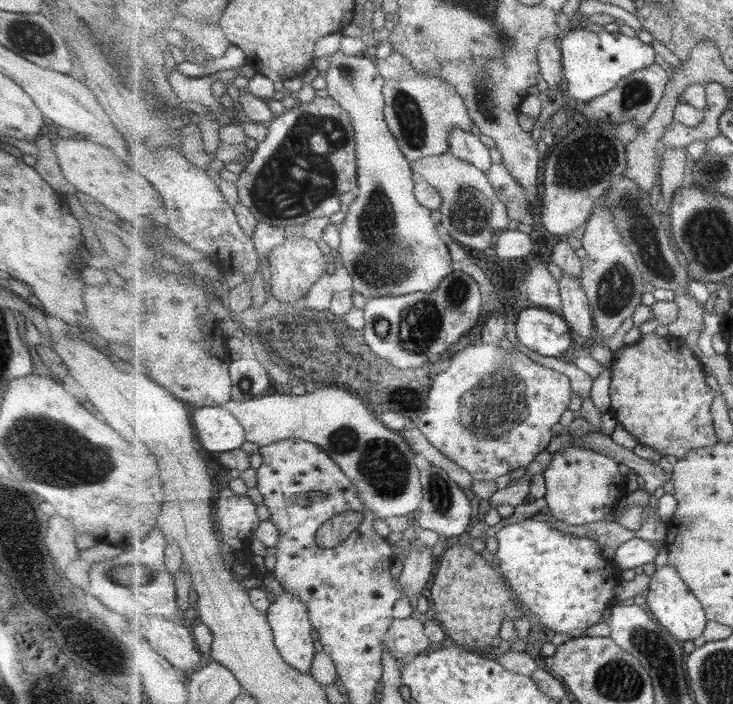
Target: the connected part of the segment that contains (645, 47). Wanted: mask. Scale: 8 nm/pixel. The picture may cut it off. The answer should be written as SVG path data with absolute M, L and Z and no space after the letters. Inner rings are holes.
M582 25L568 28L559 41L559 47L562 49L568 92L579 102L589 102L607 94L633 72L649 68L657 62L655 48L637 37L627 36L621 31L610 33L602 30L595 33L584 29Z

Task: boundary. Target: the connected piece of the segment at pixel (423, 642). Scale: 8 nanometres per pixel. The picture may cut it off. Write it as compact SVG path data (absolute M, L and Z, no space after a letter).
M411 617L396 619L384 639L385 650L390 650L400 663L407 654L420 655L431 644L424 622Z

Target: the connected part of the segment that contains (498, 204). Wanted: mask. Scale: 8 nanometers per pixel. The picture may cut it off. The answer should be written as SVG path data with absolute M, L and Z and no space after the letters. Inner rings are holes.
M450 152L442 156L427 156L427 159L412 164L414 174L423 176L443 195L440 224L455 242L482 251L495 245L496 238L507 230L510 215L483 169L460 160Z

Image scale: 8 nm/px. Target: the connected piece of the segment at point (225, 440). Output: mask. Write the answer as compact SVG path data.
M224 406L199 408L192 423L201 446L215 454L241 449L247 442L241 422Z

